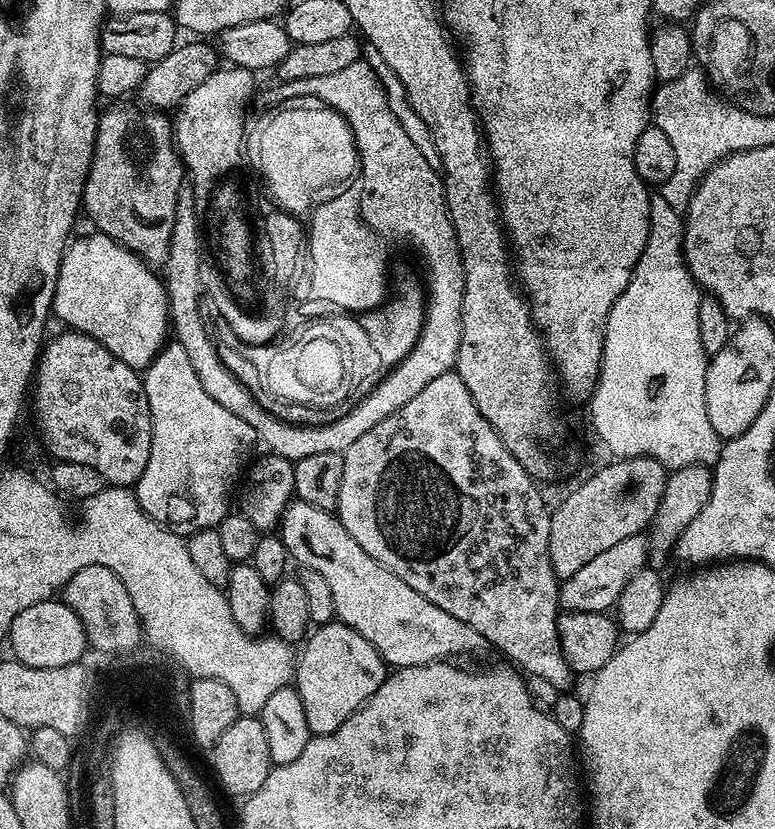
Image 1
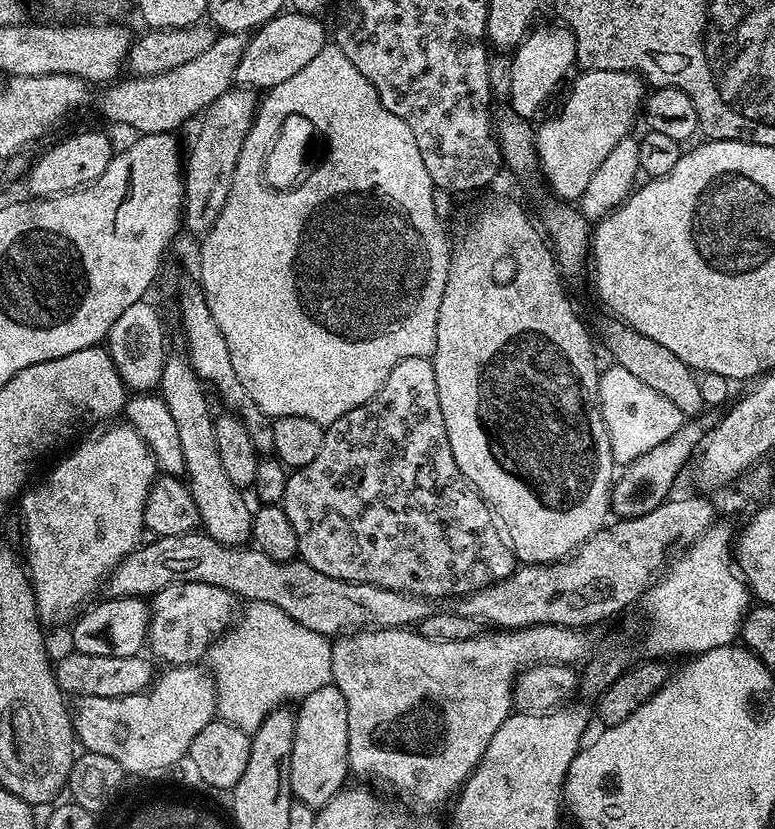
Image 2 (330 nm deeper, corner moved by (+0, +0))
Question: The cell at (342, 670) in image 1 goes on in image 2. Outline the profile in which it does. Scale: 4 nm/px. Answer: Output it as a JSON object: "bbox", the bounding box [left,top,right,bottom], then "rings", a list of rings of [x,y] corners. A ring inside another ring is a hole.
{"bbox":[290,683,349,809],"rings":[[[333,683],[306,694],[299,701],[300,710],[295,711],[294,750],[290,750],[290,786],[293,797],[306,806],[321,809],[345,787],[349,779],[348,766],[348,715],[346,698]]]}

